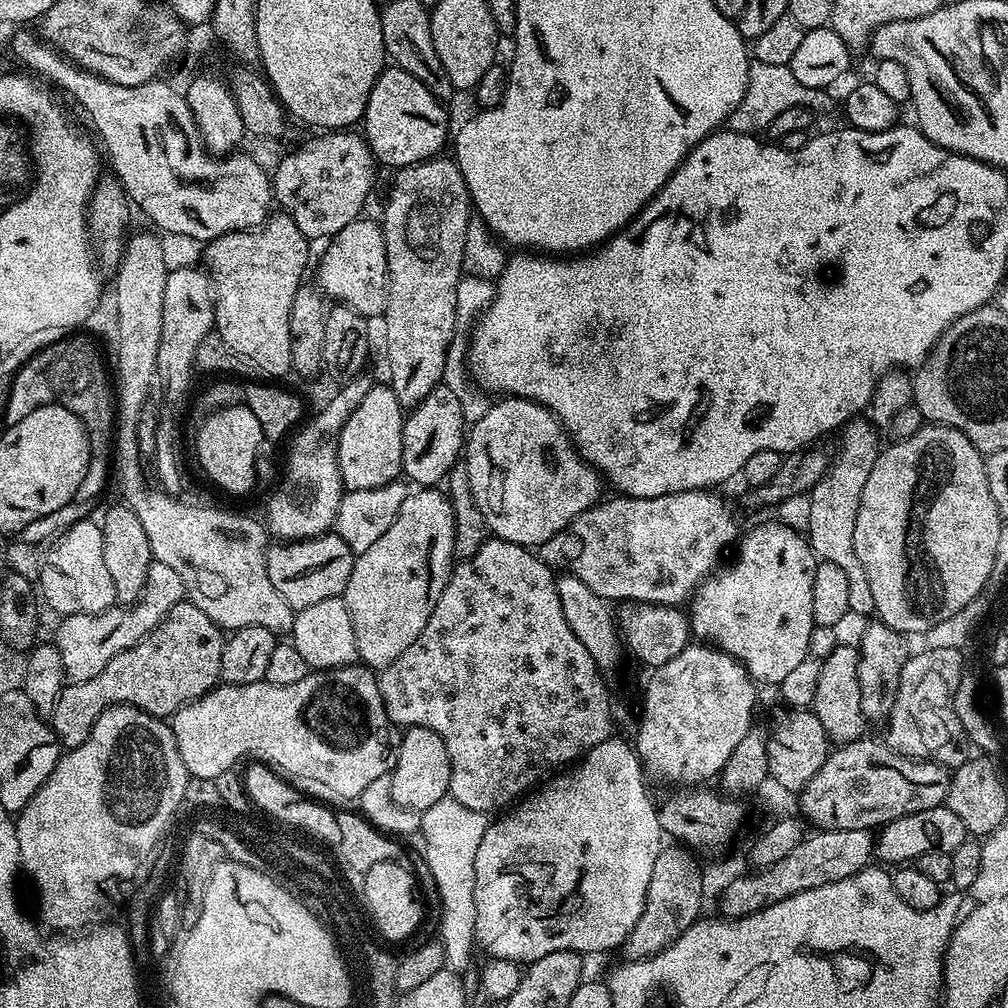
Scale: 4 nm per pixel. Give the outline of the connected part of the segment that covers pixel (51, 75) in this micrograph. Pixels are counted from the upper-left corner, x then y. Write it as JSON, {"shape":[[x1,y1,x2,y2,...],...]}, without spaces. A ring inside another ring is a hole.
{"shape":[[28,30,17,31,20,33,12,40,13,54,29,73,45,76,40,78,57,84,80,103,92,123,91,131,98,140,100,135,102,148,104,143,107,163,112,163,111,175,124,187,129,201,135,207,137,204,161,233,207,242,231,232,258,228,268,219,268,207,274,204,269,173,264,173,263,166,244,150,223,158,209,152,179,87,171,88,164,78,129,88,103,80,67,60,35,31,24,31]]}

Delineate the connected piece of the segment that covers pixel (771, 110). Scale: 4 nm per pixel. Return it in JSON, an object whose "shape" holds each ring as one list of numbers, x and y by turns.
{"shape":[[753,61,749,65,746,94,726,122,731,131,757,135,763,129,764,131,769,129,774,118,782,114,783,110,808,107,819,112,819,110,828,107,830,104,828,95,830,94,823,89,806,87,802,82,799,82,791,65,773,66,769,63]]}

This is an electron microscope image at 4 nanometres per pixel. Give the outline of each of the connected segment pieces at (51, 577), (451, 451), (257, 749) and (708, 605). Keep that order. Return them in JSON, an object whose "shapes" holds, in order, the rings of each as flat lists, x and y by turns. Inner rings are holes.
{"shapes":[[[79,520,52,540,53,550,44,572,45,592,56,608,67,612,86,610,88,614,98,614,117,603,114,582,110,582,102,555,102,530,94,520]],[[439,383,422,402,404,417,402,426,402,472,413,485,436,486,457,465,466,447,466,425,462,402,447,386]],[[359,662,310,670,306,678,298,678,290,686,274,686,266,679,253,684,221,683,178,709,170,718,170,727,189,777,219,781,220,775,230,771,243,756,252,756,248,758,267,764,305,797,332,806,343,800,359,801,362,790,374,778,388,776,396,765,401,737,386,714,377,673]],[[760,524,747,532,748,529,739,537,736,557,717,567,692,593,686,613,691,635,697,641,707,642,730,654,752,675,753,681,779,686,786,674,791,674,802,661,809,659,814,570,818,557,812,553,807,539,785,524]]]}

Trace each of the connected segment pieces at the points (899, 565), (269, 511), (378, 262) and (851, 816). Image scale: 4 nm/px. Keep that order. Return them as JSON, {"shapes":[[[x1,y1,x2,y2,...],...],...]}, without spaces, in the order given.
{"shapes":[[[928,422,918,430,918,434,905,440,889,443,889,445,889,448,887,445,881,451,880,456,874,462,874,470,870,470,870,478,866,478,866,486,862,486,858,522,854,522,854,554,858,554,866,570,866,578,870,578,870,590,874,593,875,615,879,623,890,626,895,632,901,634,909,634,908,632,923,634,932,626,936,626,938,622,962,610,986,586,998,561,996,551,1000,548,1002,517,994,502,994,497,990,494,990,486,986,483,985,457,972,445,970,438,966,438,966,434,945,424]],[[364,370,357,371,353,376,356,377,345,388,338,389,308,425,305,423,295,433,297,436,288,448,284,473,281,474,276,489,268,496,268,505,264,508,265,517,263,516,267,531,277,541,307,540,309,536,323,535,336,523,340,499,346,491,336,457,340,427,357,402,374,386,374,380]],[[357,218,337,236,327,241,328,249,320,256,315,283,325,297,346,304,365,318,379,317,386,306,388,293,388,259,384,230,379,223]],[[861,738,849,744,833,747,826,762,814,778,798,794,800,800,799,815,813,829,830,830,879,830,892,820,906,814,918,814,922,810,941,807,948,799,949,769,929,760,911,760,889,748,887,743]]]}

